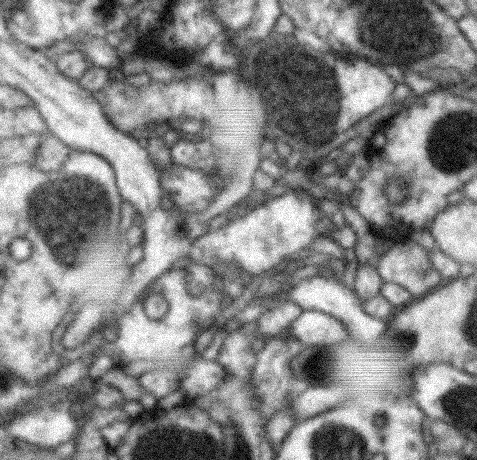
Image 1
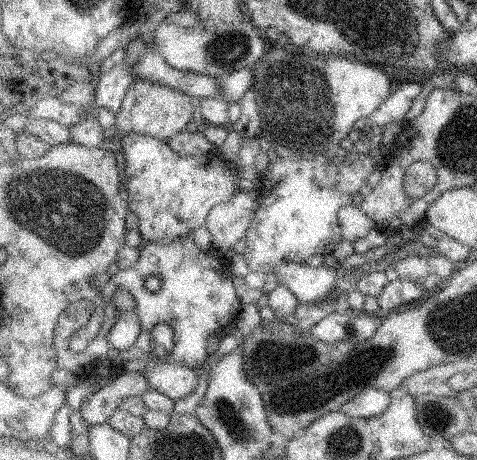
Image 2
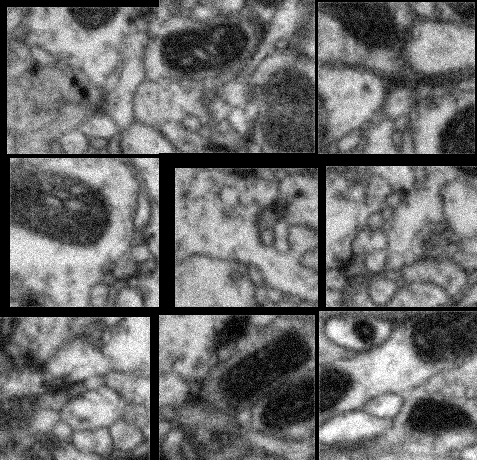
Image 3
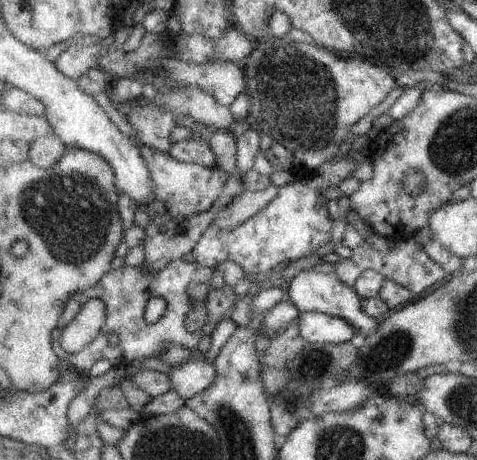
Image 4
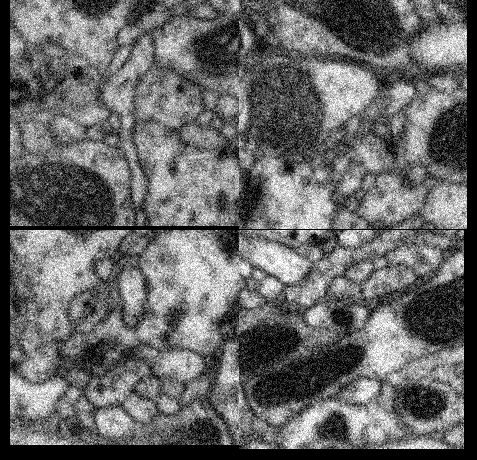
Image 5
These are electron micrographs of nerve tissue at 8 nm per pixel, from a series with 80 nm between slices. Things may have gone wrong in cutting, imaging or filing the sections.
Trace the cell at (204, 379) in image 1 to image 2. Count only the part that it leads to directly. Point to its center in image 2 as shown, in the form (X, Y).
(177, 381)

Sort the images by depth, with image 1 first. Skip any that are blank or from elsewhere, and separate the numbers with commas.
1, 4, 2, 5, 3

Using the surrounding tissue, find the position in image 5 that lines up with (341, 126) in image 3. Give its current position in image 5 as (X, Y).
(332, 123)

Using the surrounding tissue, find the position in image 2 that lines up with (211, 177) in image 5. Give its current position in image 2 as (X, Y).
(201, 181)

